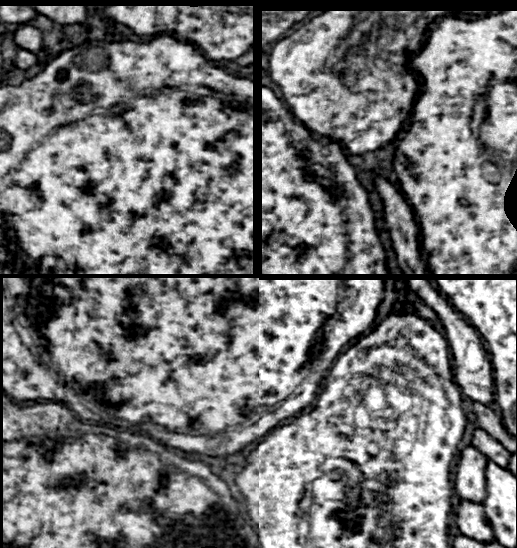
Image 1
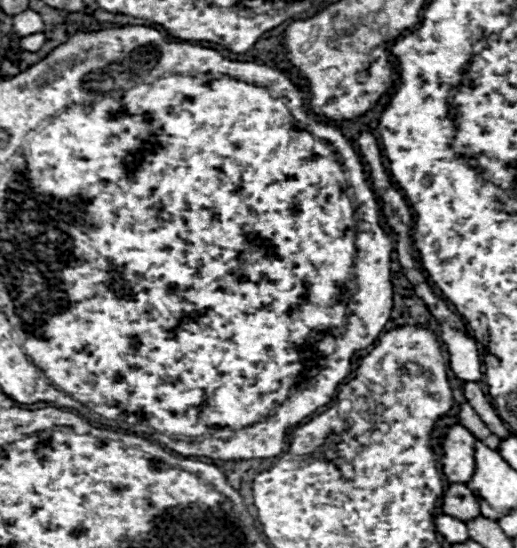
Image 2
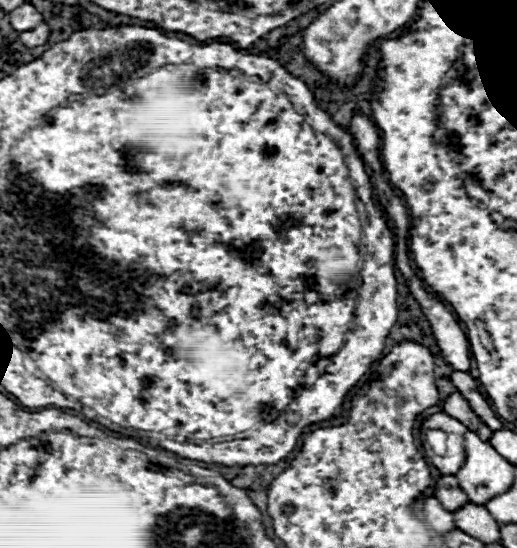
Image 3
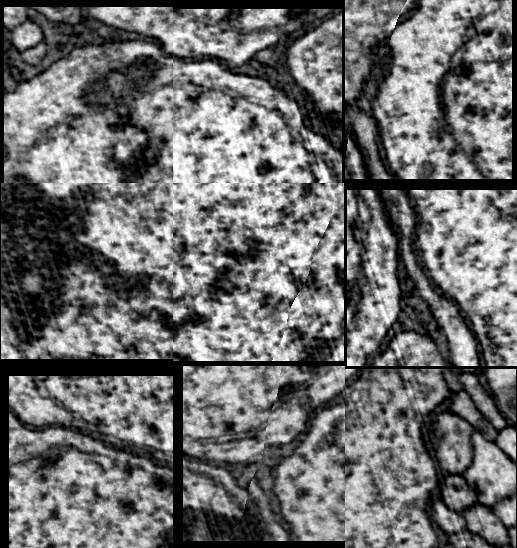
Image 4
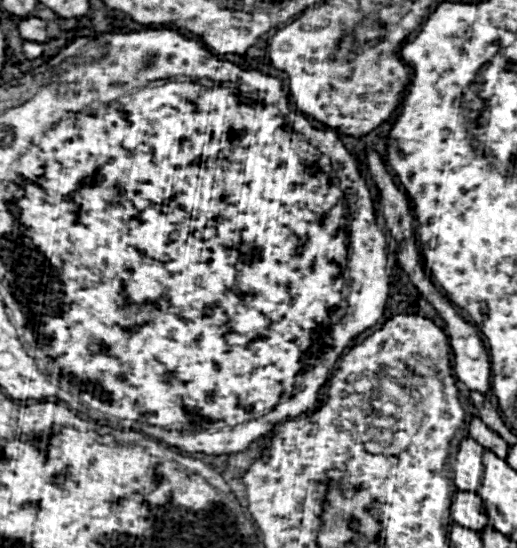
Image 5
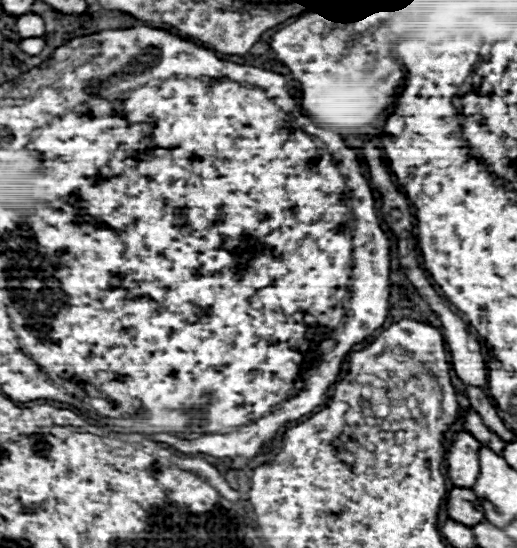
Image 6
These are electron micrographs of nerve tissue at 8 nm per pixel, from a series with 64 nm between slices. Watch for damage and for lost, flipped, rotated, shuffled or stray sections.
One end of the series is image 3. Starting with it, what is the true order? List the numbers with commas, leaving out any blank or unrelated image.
3, 4, 2, 6, 5, 1

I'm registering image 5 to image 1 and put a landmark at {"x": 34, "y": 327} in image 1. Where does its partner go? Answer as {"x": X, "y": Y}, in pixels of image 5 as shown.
{"x": 31, "y": 324}

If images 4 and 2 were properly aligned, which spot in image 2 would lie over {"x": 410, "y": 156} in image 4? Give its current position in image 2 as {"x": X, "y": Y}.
{"x": 413, "y": 168}

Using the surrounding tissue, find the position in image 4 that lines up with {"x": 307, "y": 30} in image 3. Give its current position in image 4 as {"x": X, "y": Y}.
{"x": 301, "y": 46}

